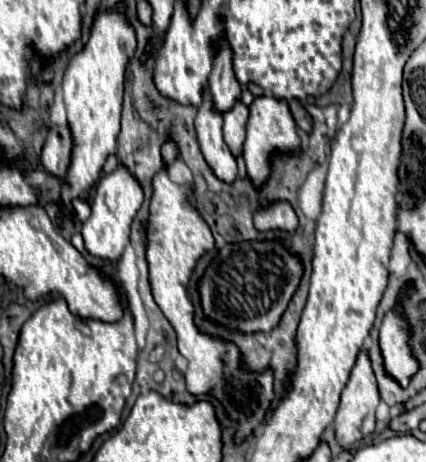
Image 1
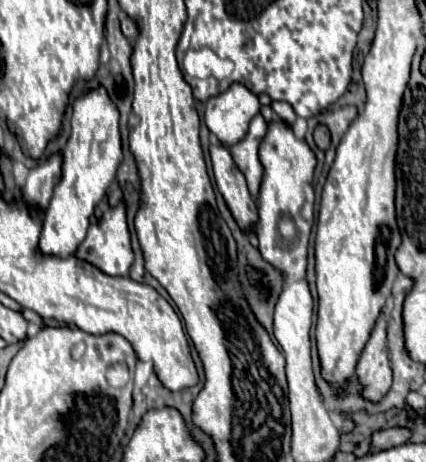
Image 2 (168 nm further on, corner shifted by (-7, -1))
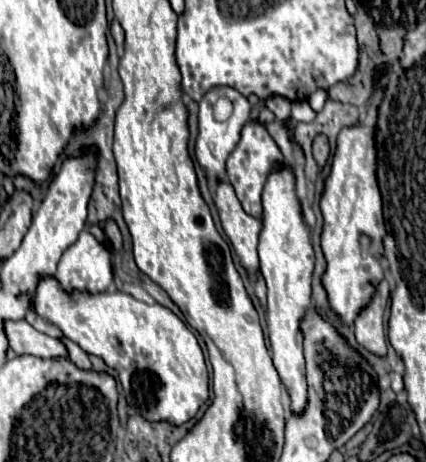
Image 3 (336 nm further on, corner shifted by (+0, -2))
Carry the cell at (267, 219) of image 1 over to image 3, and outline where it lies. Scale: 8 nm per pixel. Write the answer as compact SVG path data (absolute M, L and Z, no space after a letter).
M289 167L273 169L263 189L263 231L259 237L259 261L261 275L267 283L267 319L273 363L287 389L291 409L301 413L301 409L307 405L307 381L299 325L307 313L307 307L311 305L311 273L315 255L309 243L301 205L295 195L295 175Z

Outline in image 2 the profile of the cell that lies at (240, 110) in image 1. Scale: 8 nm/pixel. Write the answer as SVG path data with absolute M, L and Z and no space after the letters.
M256 114L252 118L252 124L246 136L240 142L230 146L230 154L234 162L238 164L240 172L246 176L252 196L258 196L258 186L262 180L262 164L258 160L258 146L260 146L260 140L264 138L264 132L266 132L266 120L260 114Z

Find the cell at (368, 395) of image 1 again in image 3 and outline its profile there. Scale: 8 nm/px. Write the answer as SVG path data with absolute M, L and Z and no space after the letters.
M383 279L377 285L369 305L363 307L355 319L355 337L359 345L363 345L365 349L377 355L387 353L387 341L383 331L383 311L385 311L387 299L389 299L389 283L387 279Z

